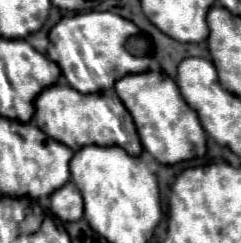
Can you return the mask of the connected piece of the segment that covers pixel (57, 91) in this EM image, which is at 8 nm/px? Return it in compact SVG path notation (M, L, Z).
M56 83L52 87L46 87L38 95L32 123L72 151L78 151L78 147L86 147L86 143L98 143L100 147L116 145L124 151L130 151L130 155L142 155L142 143L138 139L134 121L116 93L82 95L68 85Z

